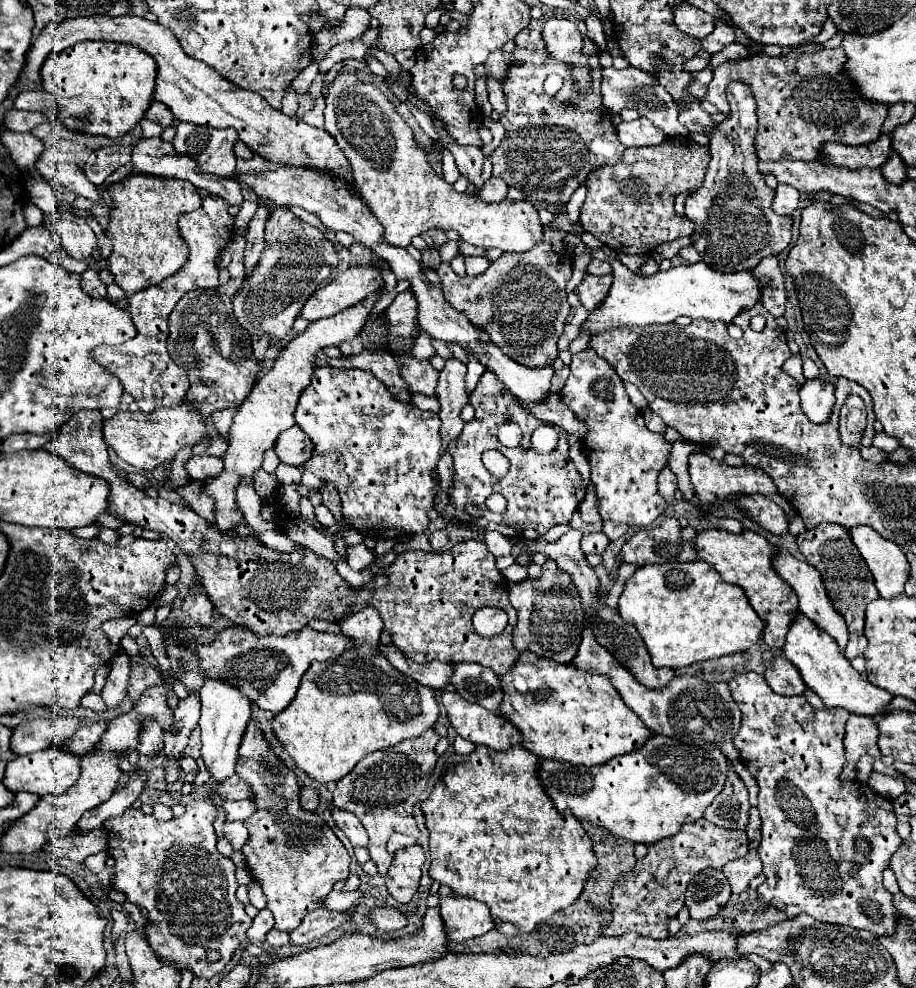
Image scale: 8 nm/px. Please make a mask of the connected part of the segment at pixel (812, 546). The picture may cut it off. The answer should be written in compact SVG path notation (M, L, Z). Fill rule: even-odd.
M832 523L816 525L816 529L808 529L796 537L800 553L806 557L806 561L816 567L822 575L824 587L832 599L832 605L836 611L846 619L848 631L854 635L862 635L864 629L864 609L866 603L878 599L878 591L872 579L870 569L866 567L866 561L860 557L856 545L848 537L848 529Z

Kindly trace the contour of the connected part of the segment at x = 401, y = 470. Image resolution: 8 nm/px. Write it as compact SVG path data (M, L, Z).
M316 367L310 385L298 399L296 423L314 441L316 449L304 469L338 487L344 505L344 521L364 537L394 539L402 535L420 535L428 529L428 511L434 507L436 483L430 471L440 459L442 439L438 435L440 417L420 411L412 403L400 403L370 371Z

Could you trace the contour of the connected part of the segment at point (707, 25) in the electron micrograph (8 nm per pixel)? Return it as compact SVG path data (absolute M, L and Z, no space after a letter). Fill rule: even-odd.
M682 3L674 9L674 23L676 27L696 39L704 39L714 31L714 17L692 7L690 3Z

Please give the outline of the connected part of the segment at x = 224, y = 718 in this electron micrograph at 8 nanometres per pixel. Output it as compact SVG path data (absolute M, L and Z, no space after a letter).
M214 679L204 681L204 687L200 691L200 703L202 703L202 715L200 715L202 759L206 769L210 771L210 777L216 783L222 783L230 775L234 775L234 767L238 761L238 747L244 735L244 729L250 721L252 703L236 687Z

